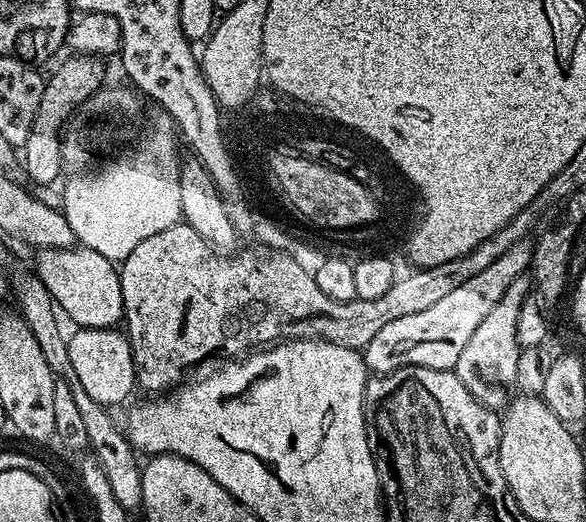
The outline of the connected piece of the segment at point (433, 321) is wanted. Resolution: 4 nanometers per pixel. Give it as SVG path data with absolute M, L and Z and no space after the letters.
M528 238L520 239L515 245L511 245L511 249L507 249L507 253L491 261L491 265L483 269L483 273L475 273L471 281L463 281L463 285L459 285L459 289L453 290L448 297L442 297L440 301L435 301L435 305L422 309L419 313L411 313L411 317L399 317L399 321L383 325L383 329L379 329L379 333L375 333L375 337L371 337L371 341L363 349L366 368L373 373L394 371L400 367L430 367L444 371L456 368L459 353L463 353L471 333L475 333L475 329L479 329L479 324L483 322L483 317L487 317L487 313L495 309L495 301L499 301L503 293L507 293L507 285L530 270L532 261L533 243Z

